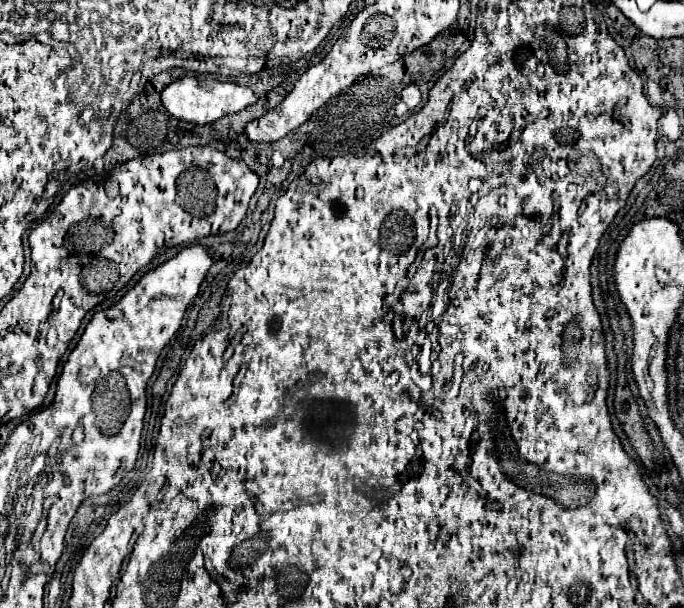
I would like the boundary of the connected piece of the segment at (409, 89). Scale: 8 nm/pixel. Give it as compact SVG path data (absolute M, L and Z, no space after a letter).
M407 85L407 87L403 89L403 93L401 93L401 99L403 99L403 103L405 103L409 109L415 109L415 107L419 105L419 101L421 101L419 87L417 87L417 85Z

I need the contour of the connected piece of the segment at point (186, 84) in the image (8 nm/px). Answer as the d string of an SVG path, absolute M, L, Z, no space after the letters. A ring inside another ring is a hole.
M183 77L179 81L173 81L169 87L163 89L161 93L165 109L177 117L179 121L189 121L197 125L209 125L225 115L239 113L259 101L259 97L243 85L235 85L229 81L219 81L219 79L195 79L195 77Z

